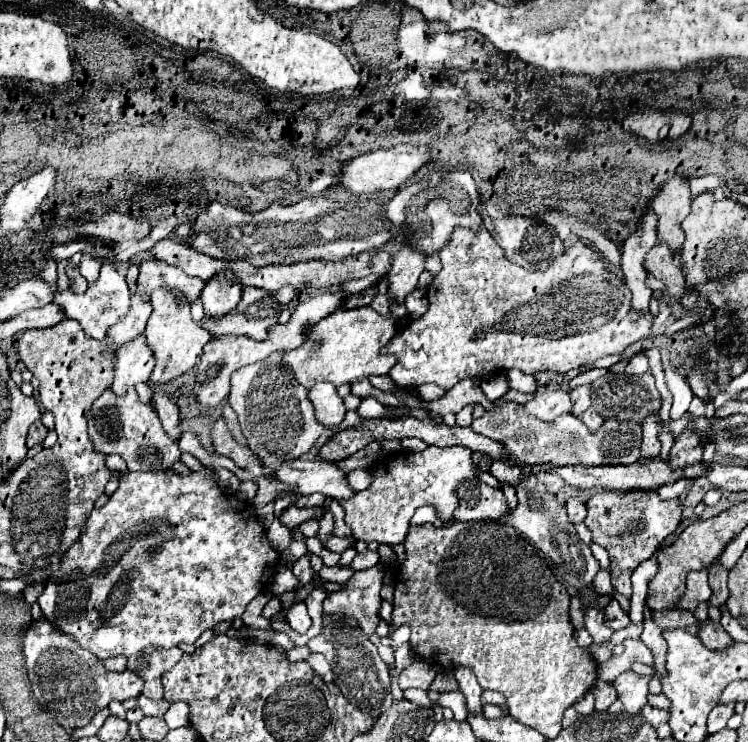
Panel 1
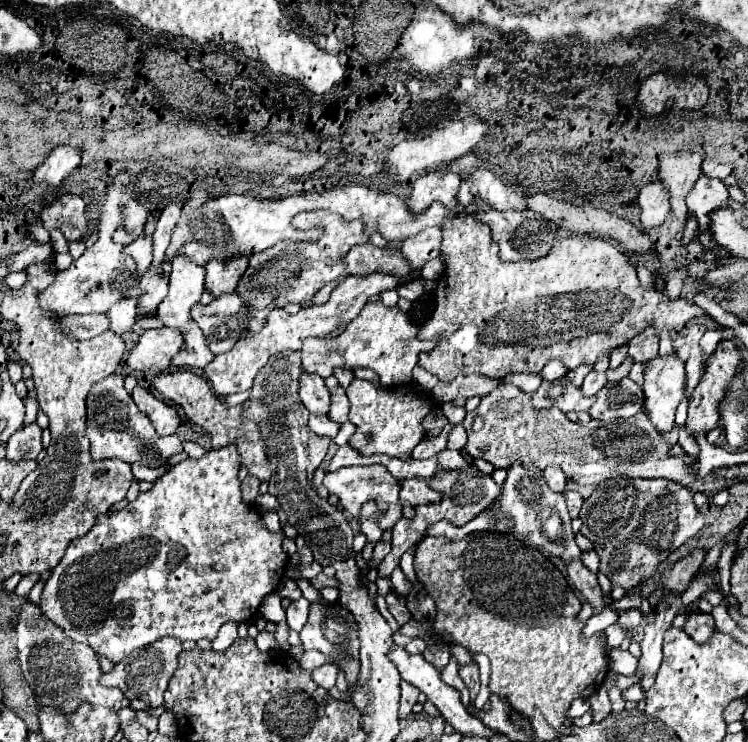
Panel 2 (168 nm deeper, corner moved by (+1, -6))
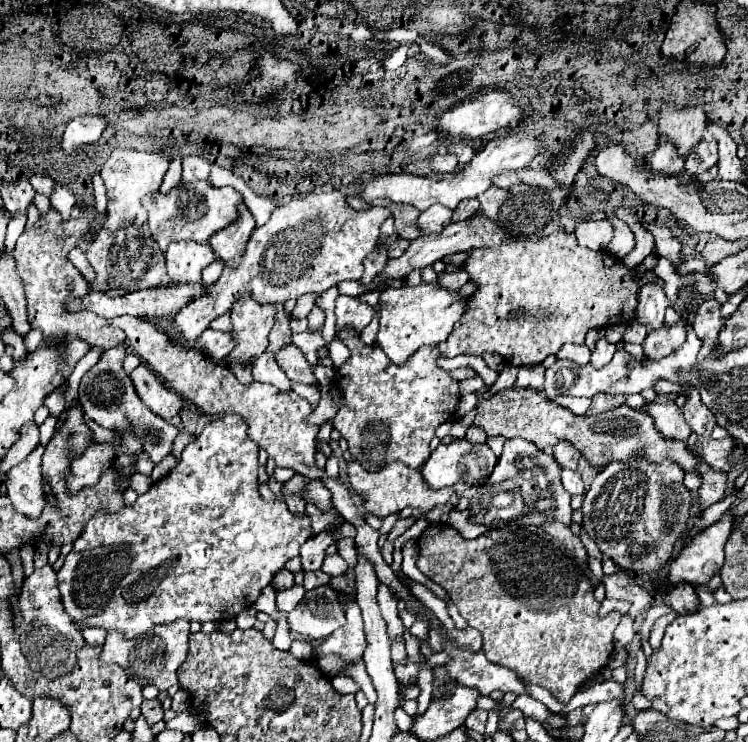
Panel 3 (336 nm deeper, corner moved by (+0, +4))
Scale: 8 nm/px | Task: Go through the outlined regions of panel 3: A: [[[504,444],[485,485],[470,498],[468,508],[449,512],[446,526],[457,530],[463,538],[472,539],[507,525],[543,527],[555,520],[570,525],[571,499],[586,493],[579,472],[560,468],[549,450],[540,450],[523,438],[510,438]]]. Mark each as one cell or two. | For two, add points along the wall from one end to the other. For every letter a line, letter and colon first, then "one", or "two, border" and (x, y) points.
A: two, border (562, 469), (559, 472), (560, 482), (572, 496)

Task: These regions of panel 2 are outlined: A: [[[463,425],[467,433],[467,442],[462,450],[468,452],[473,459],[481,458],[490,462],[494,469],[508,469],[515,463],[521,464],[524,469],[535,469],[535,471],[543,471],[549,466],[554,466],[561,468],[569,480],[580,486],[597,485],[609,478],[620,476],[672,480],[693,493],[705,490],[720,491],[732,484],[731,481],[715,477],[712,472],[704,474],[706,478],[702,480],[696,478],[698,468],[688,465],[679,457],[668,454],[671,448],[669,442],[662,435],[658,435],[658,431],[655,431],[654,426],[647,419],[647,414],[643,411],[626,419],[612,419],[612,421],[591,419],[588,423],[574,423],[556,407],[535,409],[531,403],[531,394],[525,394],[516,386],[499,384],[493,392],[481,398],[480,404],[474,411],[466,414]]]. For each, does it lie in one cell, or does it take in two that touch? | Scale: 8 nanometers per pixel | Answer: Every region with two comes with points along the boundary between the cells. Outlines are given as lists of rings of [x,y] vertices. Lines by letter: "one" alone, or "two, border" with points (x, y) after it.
A: one

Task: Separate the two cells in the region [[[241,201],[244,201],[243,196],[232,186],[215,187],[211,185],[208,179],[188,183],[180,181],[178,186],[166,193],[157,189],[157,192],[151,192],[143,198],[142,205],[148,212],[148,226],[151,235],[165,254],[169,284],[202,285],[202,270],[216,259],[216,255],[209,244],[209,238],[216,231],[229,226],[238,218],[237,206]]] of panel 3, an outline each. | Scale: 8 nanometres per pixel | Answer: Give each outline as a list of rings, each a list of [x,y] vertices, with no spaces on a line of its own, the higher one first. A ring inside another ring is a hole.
[[[208,179],[195,182],[179,182],[172,190],[151,192],[143,198],[142,205],[148,212],[148,226],[159,248],[166,251],[171,242],[193,240],[207,242],[212,234],[229,226],[239,216],[237,206],[244,201],[240,192],[232,186],[215,187]]]
[[[171,242],[164,251],[169,284],[201,284],[202,270],[216,259],[207,242]]]

